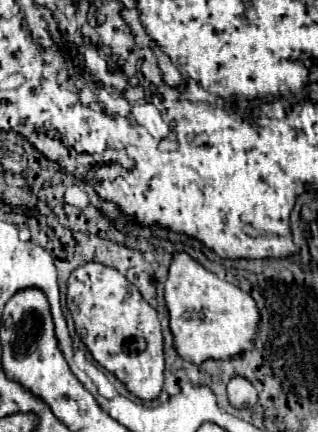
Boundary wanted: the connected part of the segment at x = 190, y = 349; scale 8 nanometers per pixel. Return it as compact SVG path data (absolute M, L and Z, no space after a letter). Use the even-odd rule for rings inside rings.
M174 253L164 299L170 313L174 349L184 361L200 365L208 359L232 359L254 347L262 321L254 297L240 287L218 279L212 271L204 269L190 255Z

